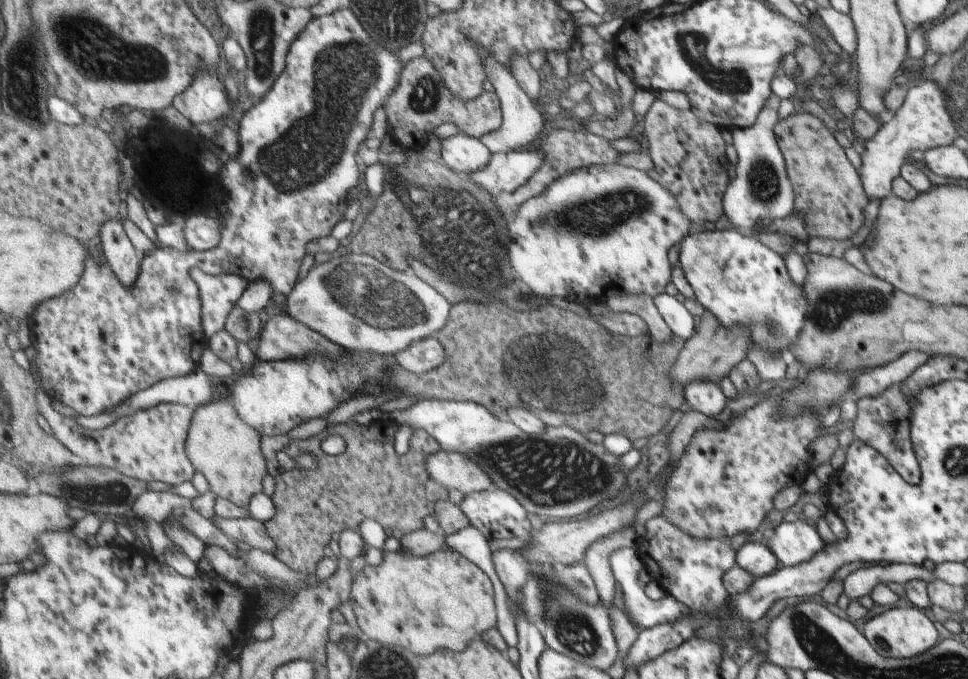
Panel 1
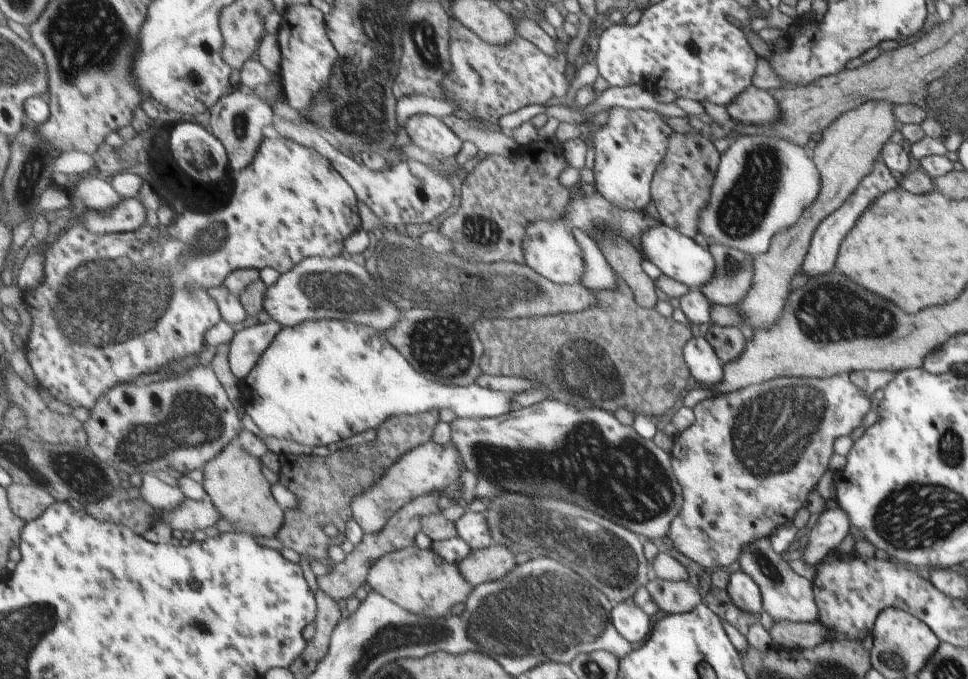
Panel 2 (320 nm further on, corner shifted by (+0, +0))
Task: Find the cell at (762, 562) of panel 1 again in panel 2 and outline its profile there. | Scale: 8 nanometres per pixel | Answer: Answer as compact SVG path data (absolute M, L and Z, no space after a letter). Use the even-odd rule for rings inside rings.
M744 570L730 574L727 591L732 602L734 602L740 610L744 610L744 612L754 612L754 614L761 614L763 612L758 584L756 584Z

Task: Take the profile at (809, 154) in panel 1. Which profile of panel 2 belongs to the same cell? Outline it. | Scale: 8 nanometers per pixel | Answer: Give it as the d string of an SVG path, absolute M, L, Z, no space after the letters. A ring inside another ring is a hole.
M752 86L726 106L731 119L757 127L780 122L780 106L770 91Z

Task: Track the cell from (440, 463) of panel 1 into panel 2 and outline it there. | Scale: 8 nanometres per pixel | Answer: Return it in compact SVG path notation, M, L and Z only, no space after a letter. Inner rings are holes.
M428 442L419 448L411 451L399 460L399 463L392 467L380 484L370 488L354 500L353 518L362 527L365 533L378 533L386 529L388 522L398 512L403 511L412 500L444 492L445 488L452 486L460 480L461 474L465 471L465 463L460 450L453 444L435 444Z

